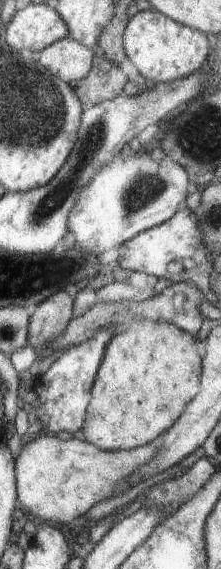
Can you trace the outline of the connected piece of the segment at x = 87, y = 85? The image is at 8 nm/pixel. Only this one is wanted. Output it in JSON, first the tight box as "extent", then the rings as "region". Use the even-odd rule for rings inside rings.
{"extent":[68,48,126,109],"region":[[[94,48],[94,53],[92,68],[87,77],[81,81],[68,83],[73,93],[79,97],[83,109],[121,94],[126,80],[121,67],[109,63],[103,54],[98,52],[98,48]]]}

